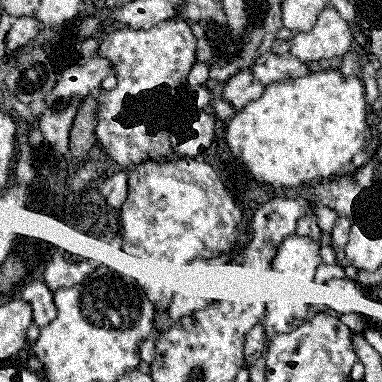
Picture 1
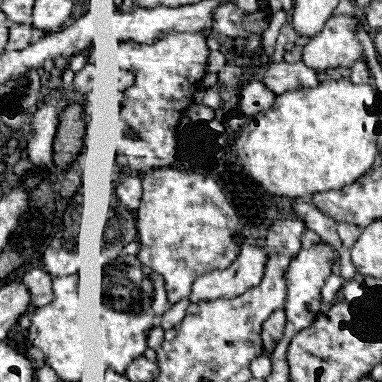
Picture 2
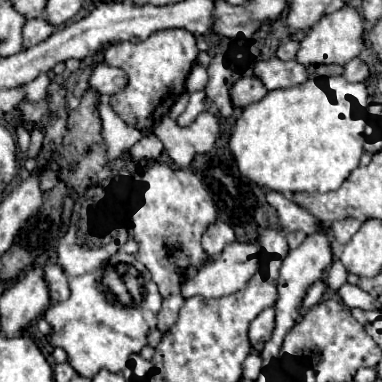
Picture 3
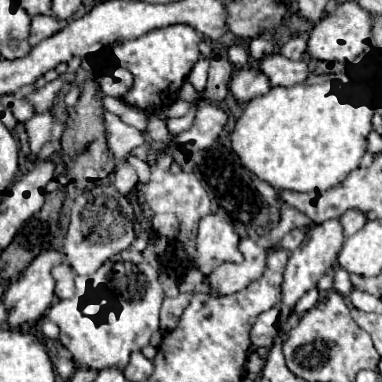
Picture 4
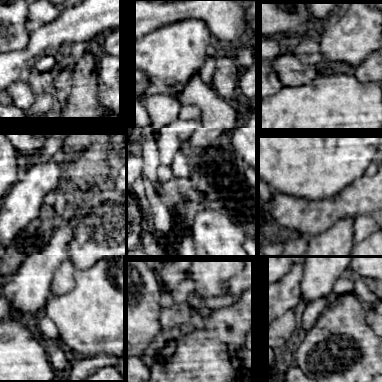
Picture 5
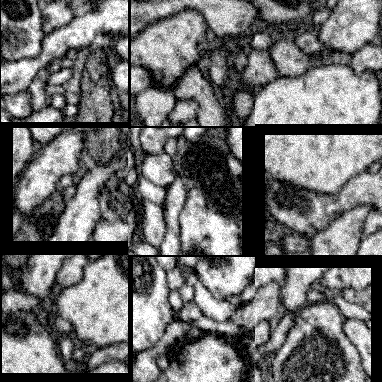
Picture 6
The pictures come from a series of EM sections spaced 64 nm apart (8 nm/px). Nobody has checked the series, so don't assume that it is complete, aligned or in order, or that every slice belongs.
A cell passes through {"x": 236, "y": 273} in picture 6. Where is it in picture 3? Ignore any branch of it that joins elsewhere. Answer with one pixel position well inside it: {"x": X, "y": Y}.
{"x": 219, "y": 235}

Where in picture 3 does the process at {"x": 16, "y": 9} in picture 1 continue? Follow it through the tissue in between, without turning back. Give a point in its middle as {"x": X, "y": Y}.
{"x": 32, "y": 6}

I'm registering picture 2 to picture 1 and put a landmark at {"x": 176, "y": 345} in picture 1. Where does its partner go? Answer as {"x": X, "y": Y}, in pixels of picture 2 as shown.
{"x": 187, "y": 333}

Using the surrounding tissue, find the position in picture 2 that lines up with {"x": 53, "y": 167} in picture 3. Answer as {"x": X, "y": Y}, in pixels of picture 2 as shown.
{"x": 43, "y": 167}

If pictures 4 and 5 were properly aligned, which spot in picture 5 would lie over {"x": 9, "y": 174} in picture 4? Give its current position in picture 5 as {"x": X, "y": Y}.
{"x": 6, "y": 181}

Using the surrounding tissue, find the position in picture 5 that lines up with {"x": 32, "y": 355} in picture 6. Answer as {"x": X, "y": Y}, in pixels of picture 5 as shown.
{"x": 25, "y": 361}

